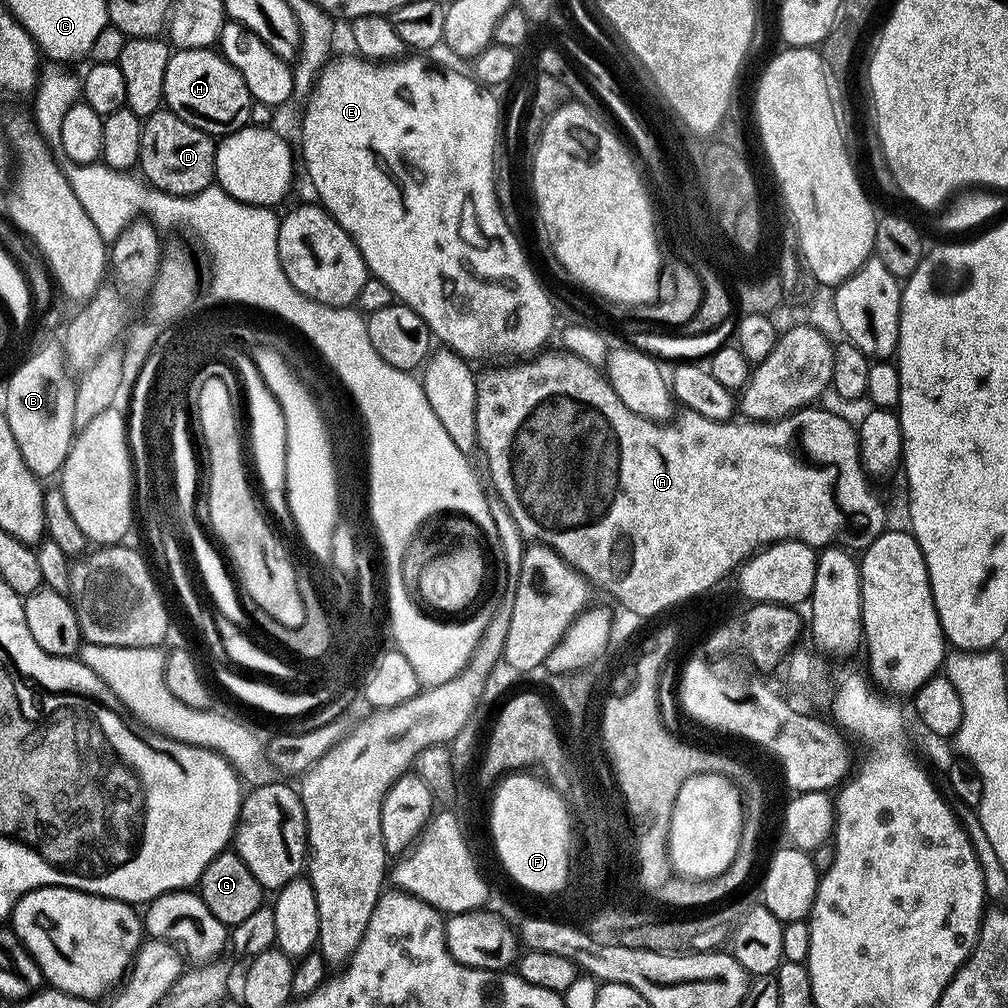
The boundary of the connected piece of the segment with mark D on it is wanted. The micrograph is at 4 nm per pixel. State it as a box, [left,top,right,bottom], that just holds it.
[138,110,217,196]

